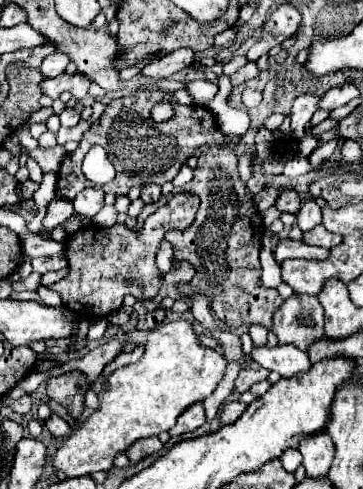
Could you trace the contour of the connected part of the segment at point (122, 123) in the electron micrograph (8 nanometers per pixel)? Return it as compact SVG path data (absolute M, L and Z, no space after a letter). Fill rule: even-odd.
M150 91L114 99L110 105L106 105L102 117L94 121L92 127L84 133L78 149L64 157L62 167L58 171L58 195L64 199L74 199L86 187L98 187L104 189L106 193L126 195L130 187L142 187L146 183L164 185L166 181L172 181L178 175L180 167L188 161L188 157L194 155L194 151L200 145L210 143L210 139L212 143L221 143L222 139L239 140L237 136L222 135L210 109L200 105L180 105L180 103L172 103L172 105L174 105L174 115L162 123L156 123L150 117ZM92 145L102 145L112 165L116 167L116 177L108 185L96 185L88 181L80 171L82 157Z

